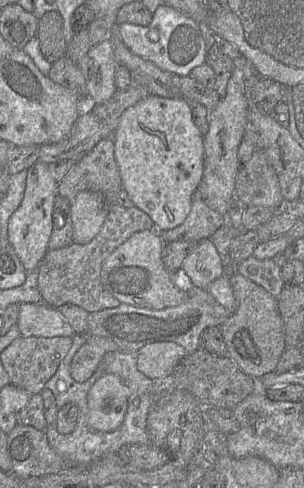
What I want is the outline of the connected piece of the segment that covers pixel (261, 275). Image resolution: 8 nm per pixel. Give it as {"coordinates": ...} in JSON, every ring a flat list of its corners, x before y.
{"coordinates":[[251,256,237,266,237,272,263,287,275,298,285,285,281,276,281,263,276,259,257,259]]}

